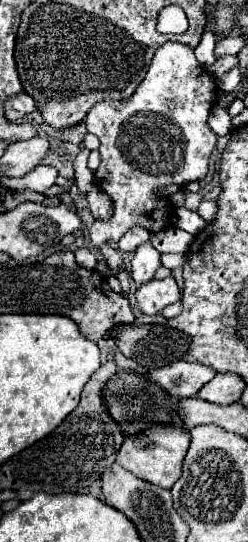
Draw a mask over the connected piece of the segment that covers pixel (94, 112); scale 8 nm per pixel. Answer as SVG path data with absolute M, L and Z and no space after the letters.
M165 43L157 49L151 67L141 81L139 89L125 101L101 101L91 107L85 117L87 131L97 135L101 141L101 165L95 171L99 189L103 189L113 201L113 213L109 219L97 219L89 229L91 245L99 251L105 243L117 243L131 227L139 225L151 233L165 231L172 225L173 207L169 197L157 193L171 183L199 181L209 171L209 157L215 149L217 135L207 125L207 115L215 103L215 85L211 75L193 55L193 49L183 43Z

